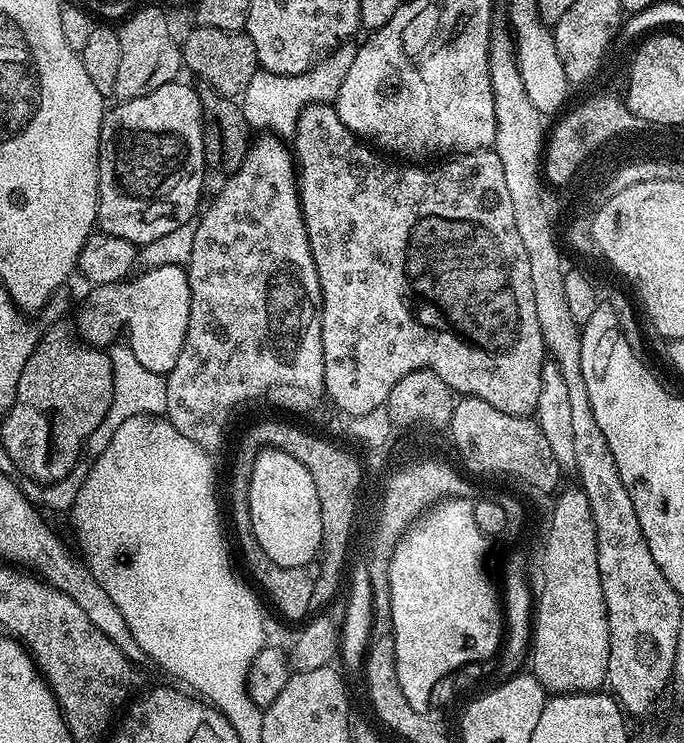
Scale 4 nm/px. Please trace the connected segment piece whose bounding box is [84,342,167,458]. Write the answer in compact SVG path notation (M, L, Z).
M117 342L107 351L111 360L111 372L114 378L114 394L111 395L110 408L103 418L103 425L95 427L85 440L85 451L89 457L98 457L106 448L118 426L128 418L142 415L163 415L166 408L165 375L156 374L146 369L136 358L130 358L132 348L126 342Z

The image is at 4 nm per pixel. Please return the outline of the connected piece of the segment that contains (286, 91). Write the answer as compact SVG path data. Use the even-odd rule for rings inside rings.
M345 42L329 52L308 72L297 76L279 76L263 70L256 71L242 97L246 122L253 130L267 130L281 138L291 137L304 108L312 104L332 104L338 98L338 90L342 90L342 82L354 62L356 49L355 43Z

